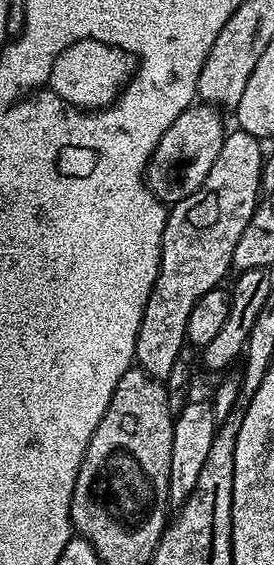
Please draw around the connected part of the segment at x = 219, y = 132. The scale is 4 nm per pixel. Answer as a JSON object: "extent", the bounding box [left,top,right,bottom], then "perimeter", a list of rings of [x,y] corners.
{"extent":[145,103,227,207],"perimeter":[[[194,103],[163,131],[163,139],[155,147],[155,151],[149,160],[149,166],[145,168],[145,176],[149,190],[166,206],[172,207],[187,195],[199,191],[199,183],[207,179],[215,159],[219,159],[219,147],[223,147],[227,136],[222,110],[204,103]]]}

